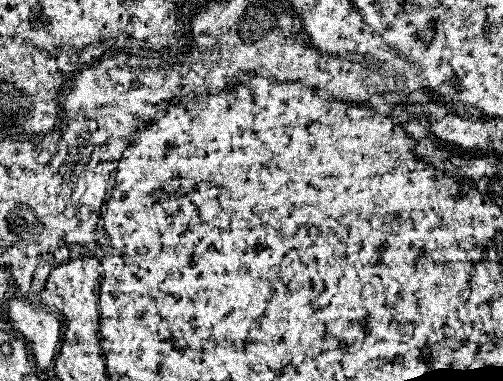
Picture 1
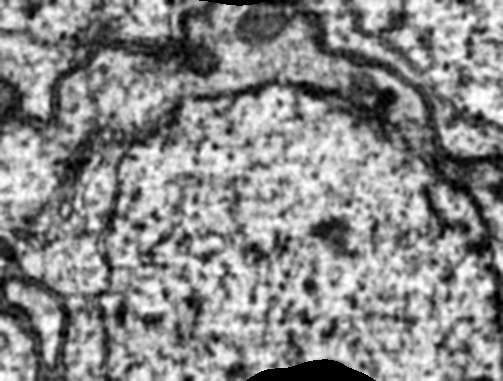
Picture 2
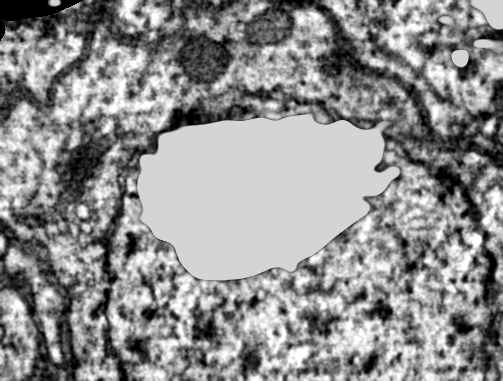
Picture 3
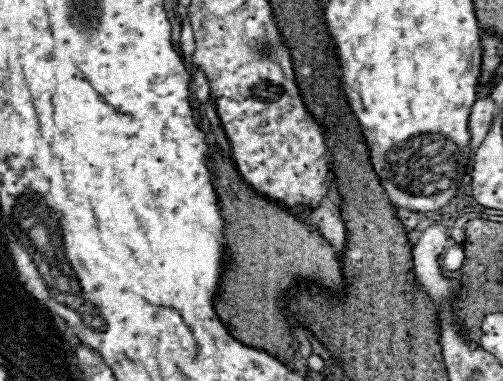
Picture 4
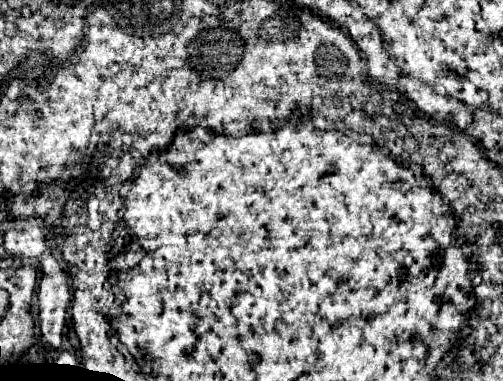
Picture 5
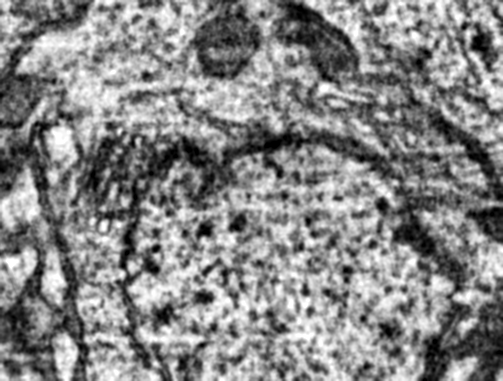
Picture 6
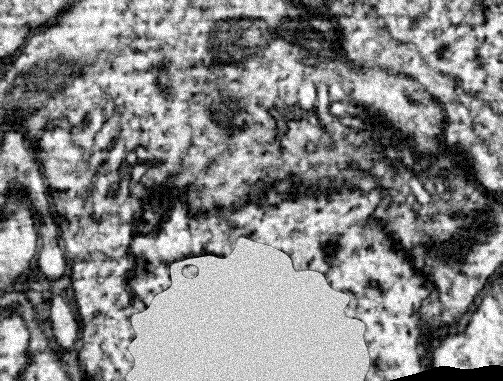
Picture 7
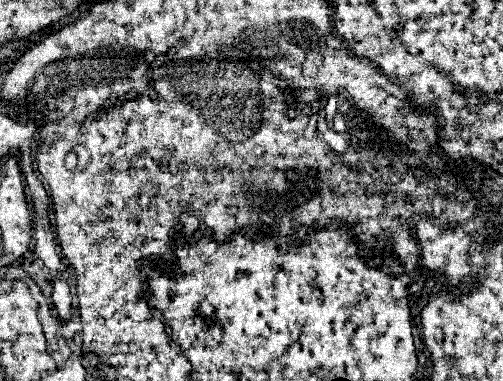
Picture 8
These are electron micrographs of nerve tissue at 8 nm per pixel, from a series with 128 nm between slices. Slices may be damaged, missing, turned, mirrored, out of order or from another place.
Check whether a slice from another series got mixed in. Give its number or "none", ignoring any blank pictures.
4

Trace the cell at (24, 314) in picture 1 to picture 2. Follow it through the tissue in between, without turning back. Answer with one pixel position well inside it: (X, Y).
(46, 317)

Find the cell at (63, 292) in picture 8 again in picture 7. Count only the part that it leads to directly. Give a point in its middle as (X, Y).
(62, 318)

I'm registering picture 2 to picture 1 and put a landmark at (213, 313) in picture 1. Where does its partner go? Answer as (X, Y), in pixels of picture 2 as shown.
(213, 313)

